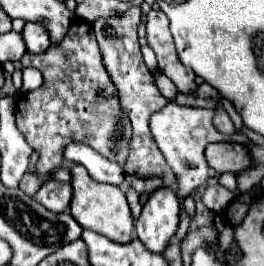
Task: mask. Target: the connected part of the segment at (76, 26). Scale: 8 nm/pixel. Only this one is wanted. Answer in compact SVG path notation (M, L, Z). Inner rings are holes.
M74 19L72 27L70 27L70 31L68 31L68 35L64 37L62 43L50 47L42 55L26 53L20 59L20 63L24 67L35 67L40 73L44 74L42 87L20 95L18 101L16 101L16 125L24 133L28 145L34 151L38 151L38 155L40 155L40 159L36 163L36 171L28 173L20 181L20 189L26 195L34 195L56 173L56 169L60 167L60 163L64 159L64 147L70 145L70 143L84 143L84 145L96 149L102 157L106 157L106 159L110 159L118 165L126 163L128 145L130 145L130 139L132 139L132 123L120 107L118 91L116 91L116 87L114 87L114 83L112 83L104 63L102 63L102 53L100 53L100 47L98 47L98 41L92 33L90 23L86 23L82 19Z

